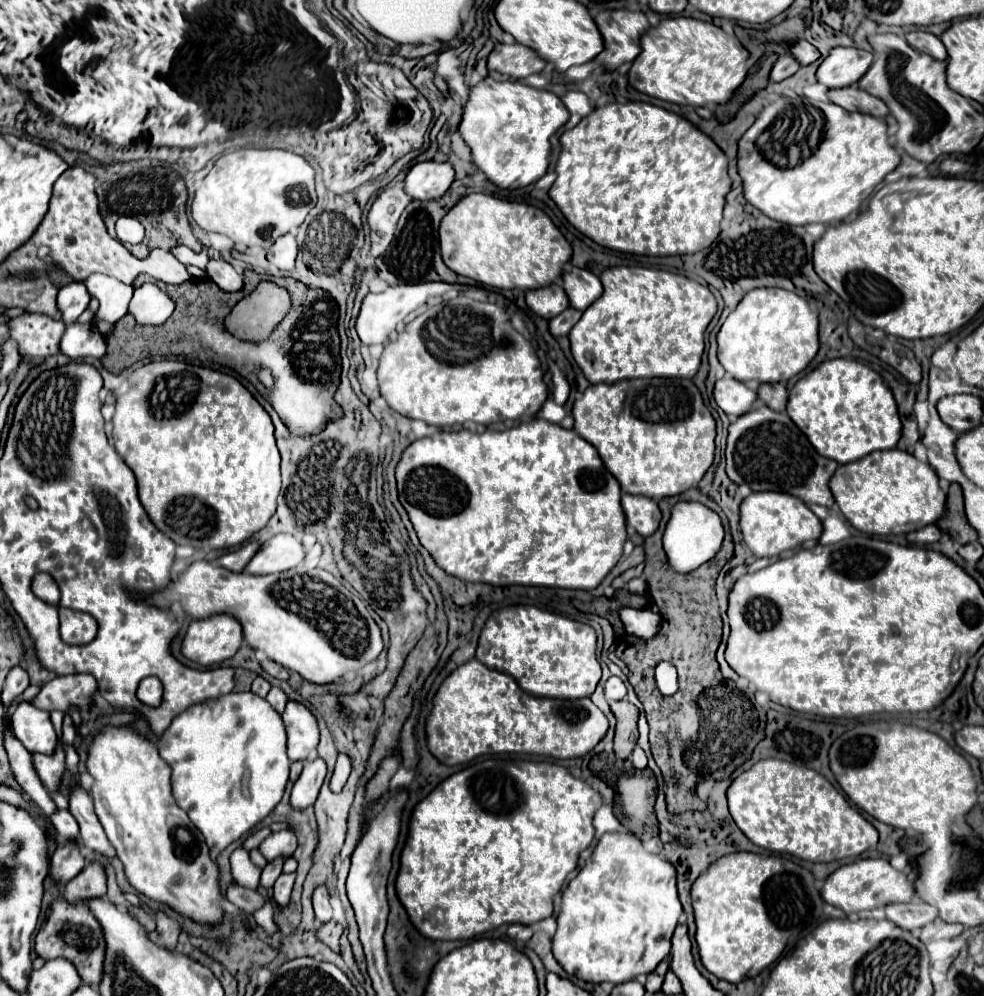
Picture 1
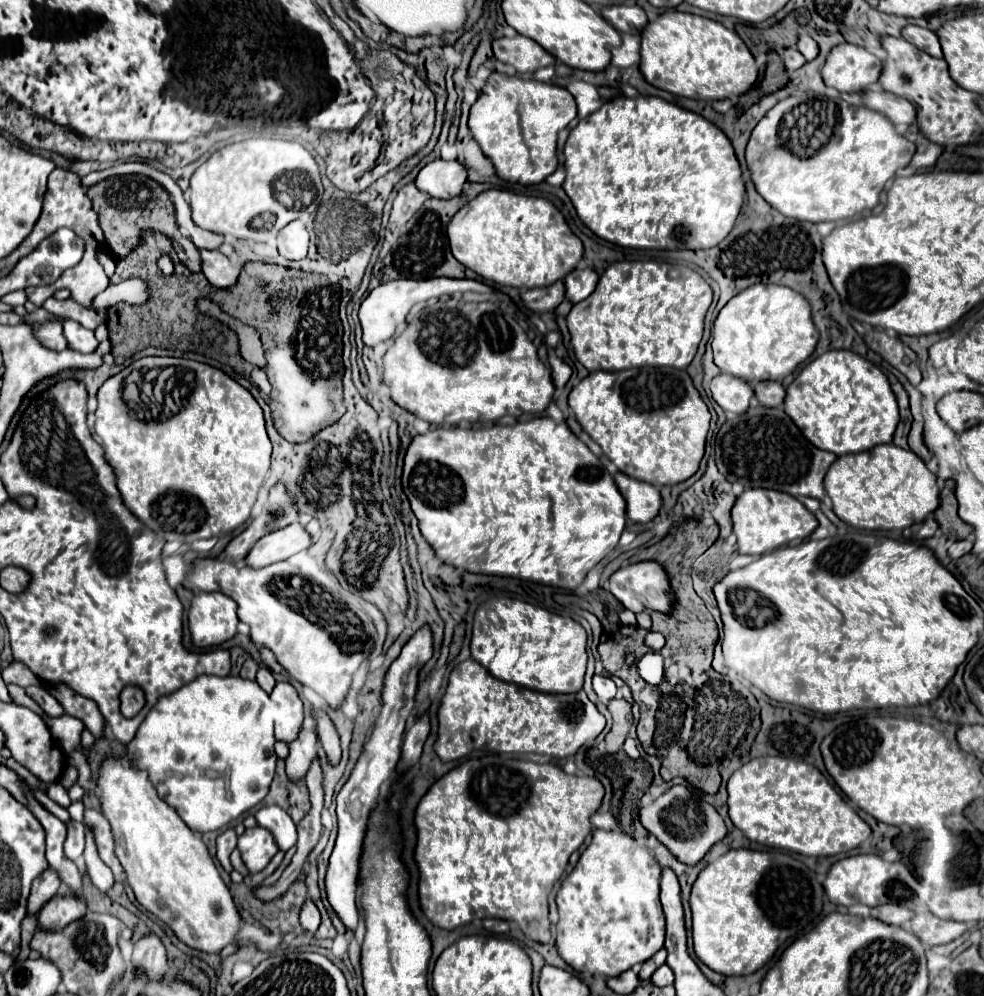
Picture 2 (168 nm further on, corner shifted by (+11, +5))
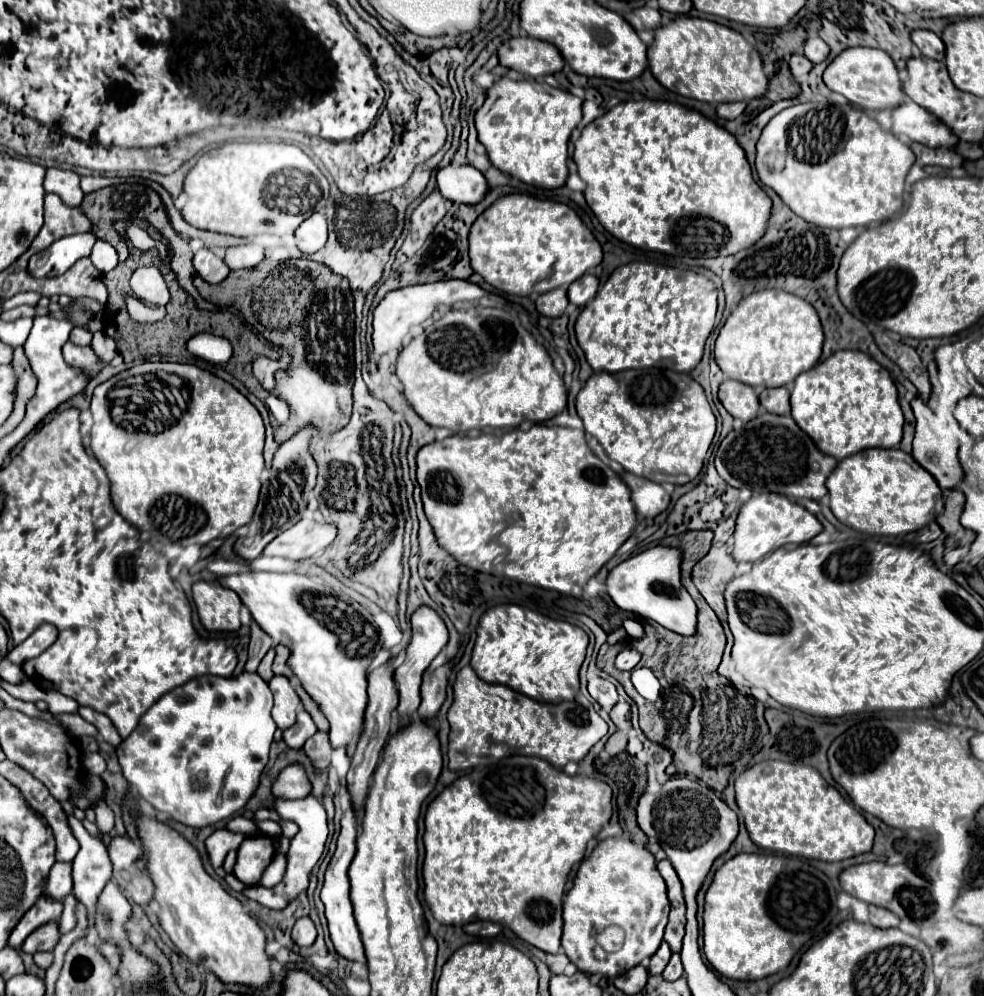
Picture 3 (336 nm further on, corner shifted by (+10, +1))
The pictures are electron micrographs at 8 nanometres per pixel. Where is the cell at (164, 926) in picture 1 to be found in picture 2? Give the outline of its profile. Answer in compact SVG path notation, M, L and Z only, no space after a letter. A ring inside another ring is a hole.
M151 932L151 934L147 934L135 942L131 966L143 968L149 974L149 978L155 978L155 980L161 980L169 974L167 950L165 950L165 946L157 934Z

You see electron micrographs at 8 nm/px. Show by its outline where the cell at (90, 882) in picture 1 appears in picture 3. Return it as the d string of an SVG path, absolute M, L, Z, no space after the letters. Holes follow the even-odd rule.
M52 922L52 924L46 924L46 926L40 926L38 930L34 930L28 940L22 944L22 950L26 954L36 954L36 952L52 952L54 946L58 944L60 940L60 934L58 934L58 924Z

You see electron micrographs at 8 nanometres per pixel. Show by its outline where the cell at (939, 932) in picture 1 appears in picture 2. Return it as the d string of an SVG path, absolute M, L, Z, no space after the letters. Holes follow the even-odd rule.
M917 916L913 920L913 932L929 944L947 944L959 938L967 930L967 924L953 920L937 920L935 916Z

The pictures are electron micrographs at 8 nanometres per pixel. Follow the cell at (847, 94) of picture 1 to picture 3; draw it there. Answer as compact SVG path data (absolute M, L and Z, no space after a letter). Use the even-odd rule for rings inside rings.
M904 102L892 110L892 134L902 142L918 142L928 148L952 148L958 144L958 138L926 108Z

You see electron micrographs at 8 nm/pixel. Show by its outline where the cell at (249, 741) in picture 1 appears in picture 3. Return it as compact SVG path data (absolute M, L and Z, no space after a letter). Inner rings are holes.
M256 672L234 678L198 676L162 696L138 722L138 728L118 746L124 778L138 794L164 816L186 826L204 828L238 812L254 794L260 774L268 762L268 750L276 724L270 716L272 692Z

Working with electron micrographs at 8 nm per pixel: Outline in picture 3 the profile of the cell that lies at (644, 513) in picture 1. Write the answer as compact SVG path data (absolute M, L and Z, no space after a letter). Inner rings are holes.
M622 472L622 478L626 480L628 488L632 490L632 500L636 504L638 514L654 518L668 508L670 494L664 490L664 486L650 482L646 478L634 476L634 474L624 474L624 472Z

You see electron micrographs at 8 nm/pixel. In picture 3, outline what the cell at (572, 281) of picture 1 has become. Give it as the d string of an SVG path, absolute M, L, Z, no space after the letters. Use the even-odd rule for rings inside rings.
M584 274L580 280L570 284L568 300L576 306L584 306L590 298L596 296L596 290L598 290L598 278L592 274Z

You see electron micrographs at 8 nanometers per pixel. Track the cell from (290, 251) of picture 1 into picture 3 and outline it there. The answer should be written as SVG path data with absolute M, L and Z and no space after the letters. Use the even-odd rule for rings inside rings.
M316 210L312 216L308 216L296 230L296 244L302 250L302 254L306 254L306 256L324 248L326 238L328 238L328 224L326 224L324 212L320 212L320 210Z

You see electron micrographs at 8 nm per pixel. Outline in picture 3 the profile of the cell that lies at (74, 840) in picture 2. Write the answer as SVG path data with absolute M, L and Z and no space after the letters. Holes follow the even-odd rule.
M56 862L56 864L52 866L52 870L50 870L50 876L48 876L48 884L46 884L44 896L50 896L50 900L62 902L62 900L72 892L70 872L72 872L72 864Z

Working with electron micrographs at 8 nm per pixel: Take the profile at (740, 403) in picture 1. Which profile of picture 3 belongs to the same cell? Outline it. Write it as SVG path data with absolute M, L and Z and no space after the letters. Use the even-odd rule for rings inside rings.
M724 380L720 384L718 398L734 418L748 422L758 416L758 408L760 408L758 396L754 388L748 384L742 384L738 380Z

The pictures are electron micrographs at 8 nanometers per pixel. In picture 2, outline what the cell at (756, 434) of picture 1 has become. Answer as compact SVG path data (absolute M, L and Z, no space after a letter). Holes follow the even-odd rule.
M749 408L745 414L727 420L715 438L715 462L729 482L741 482L745 488L781 490L791 496L823 500L823 478L835 458L835 454L815 448L783 408Z

